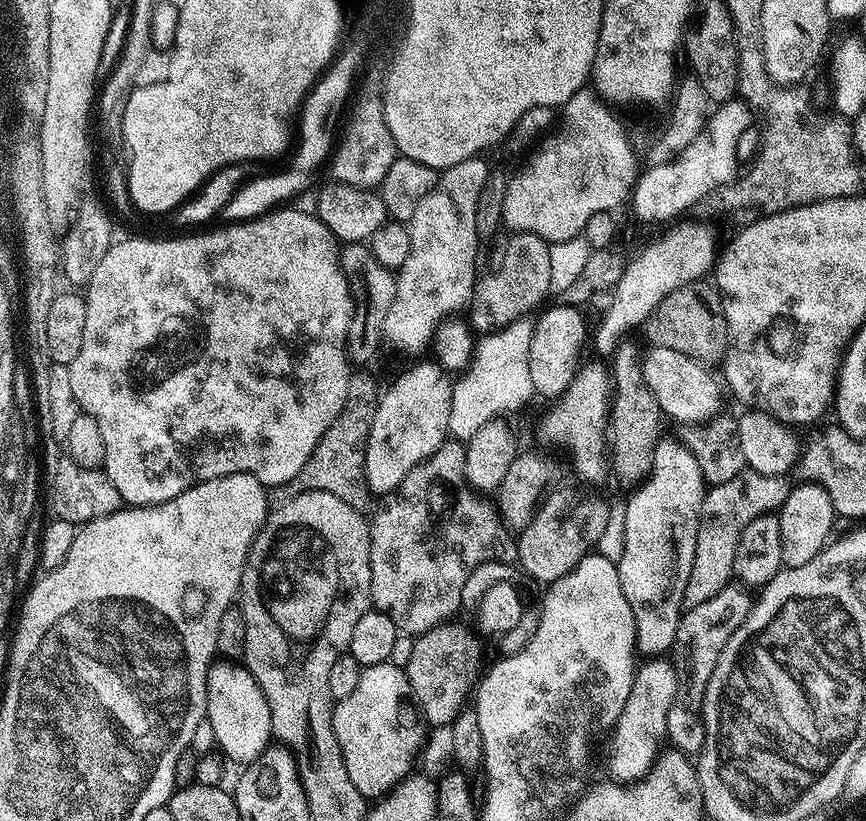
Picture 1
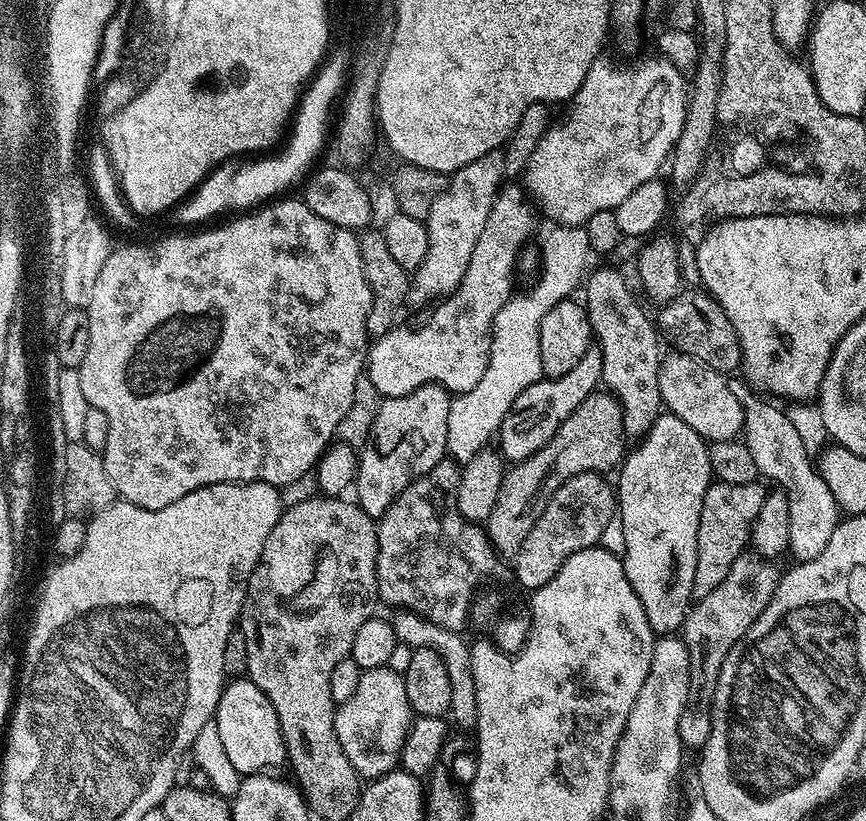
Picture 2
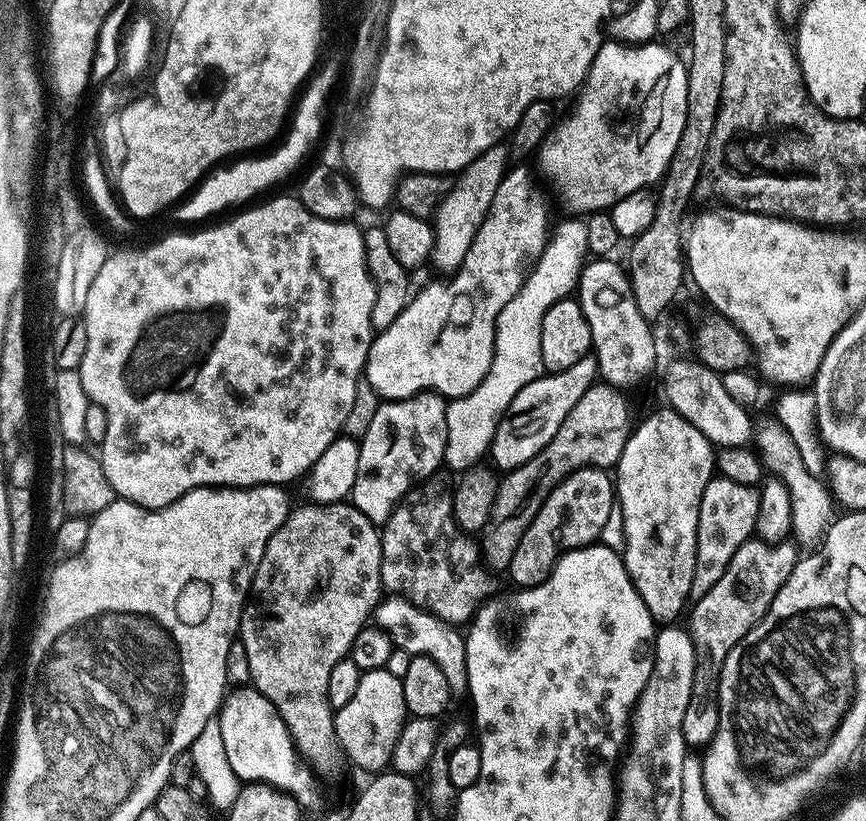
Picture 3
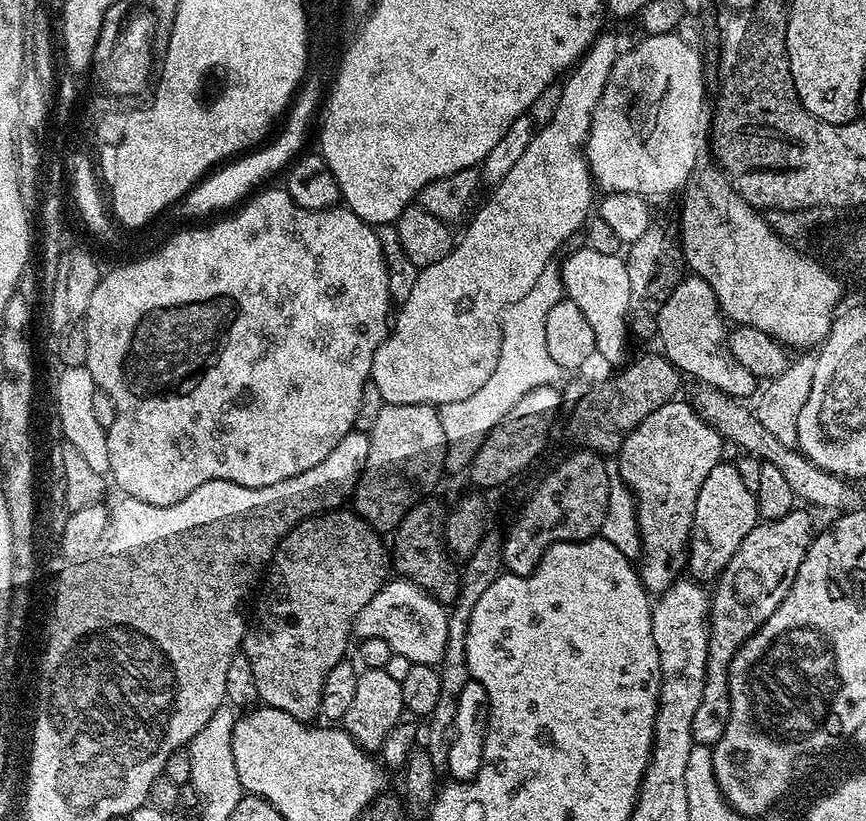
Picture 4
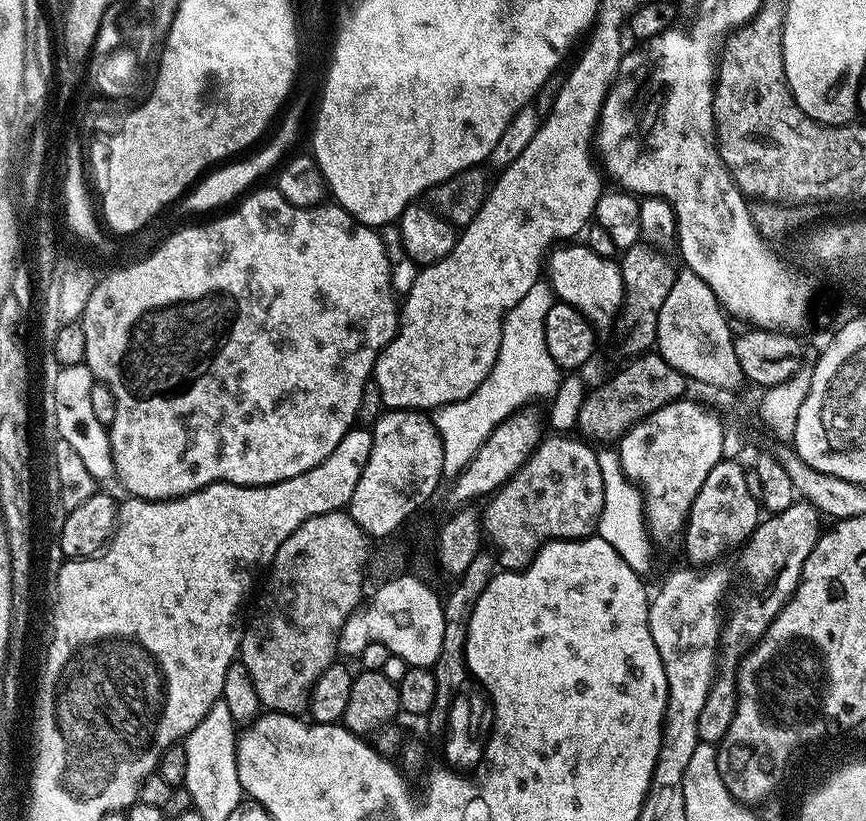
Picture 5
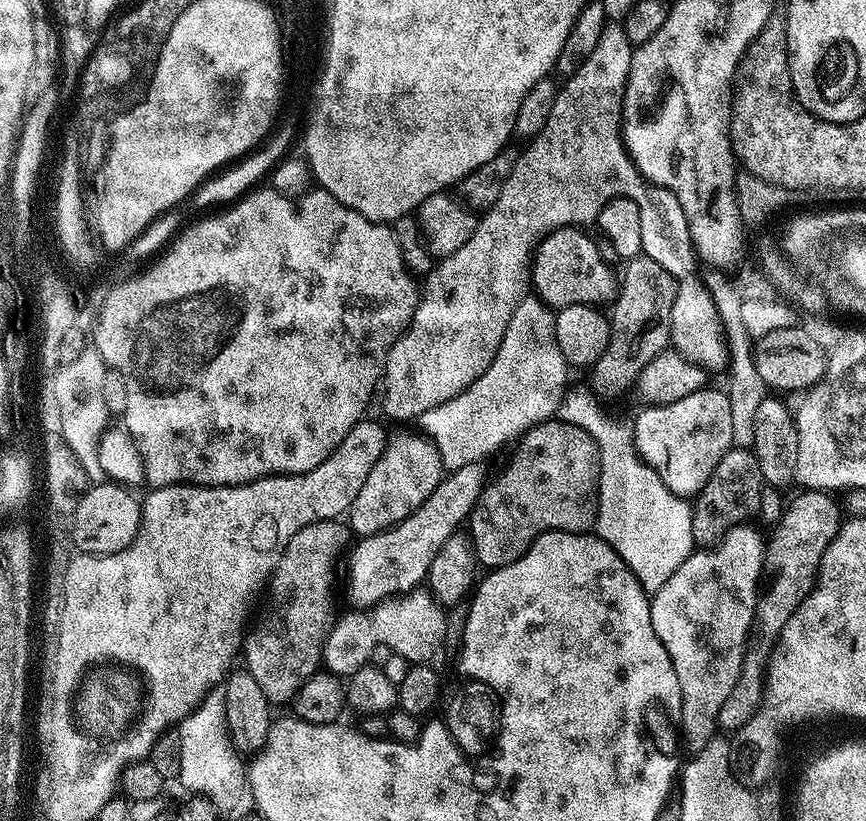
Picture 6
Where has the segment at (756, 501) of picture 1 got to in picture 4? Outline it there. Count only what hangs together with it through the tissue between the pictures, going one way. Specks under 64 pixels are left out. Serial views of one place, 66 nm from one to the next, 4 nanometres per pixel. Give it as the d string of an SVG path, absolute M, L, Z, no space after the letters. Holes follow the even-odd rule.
M735 463L716 464L706 482L702 482L702 490L698 490L698 502L694 506L692 529L688 535L687 575L697 582L715 581L723 574L730 558L734 558L738 546L742 546L742 538L746 538L757 523L755 491L742 482Z

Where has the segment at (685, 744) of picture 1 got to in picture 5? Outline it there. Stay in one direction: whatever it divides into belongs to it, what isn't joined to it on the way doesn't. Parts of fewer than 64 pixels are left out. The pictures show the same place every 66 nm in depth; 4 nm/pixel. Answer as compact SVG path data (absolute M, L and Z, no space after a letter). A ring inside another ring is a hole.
M800 498L786 510L771 513L767 518L761 519L743 545L740 568L745 576L744 585L740 588L740 601L737 602L732 617L729 620L727 617L720 633L722 653L716 681L706 698L702 714L698 716L698 734L703 743L719 745L720 739L730 730L730 722L734 722L738 706L736 670L745 652L763 638L770 622L774 622L774 618L784 608L784 603L795 594L806 558L810 558L810 550L814 550L814 546L820 541L820 521L820 511Z

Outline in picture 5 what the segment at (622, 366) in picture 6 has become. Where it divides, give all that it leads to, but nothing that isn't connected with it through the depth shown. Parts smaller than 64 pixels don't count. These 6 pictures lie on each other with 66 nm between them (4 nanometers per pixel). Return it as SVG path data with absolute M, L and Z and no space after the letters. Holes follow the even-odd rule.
M637 244L623 249L619 257L624 301L620 307L620 315L614 321L614 333L616 332L616 344L624 358L635 358L647 353L656 344L659 310L662 309L677 274L677 269L671 268L663 256L665 255L661 251L649 245Z

